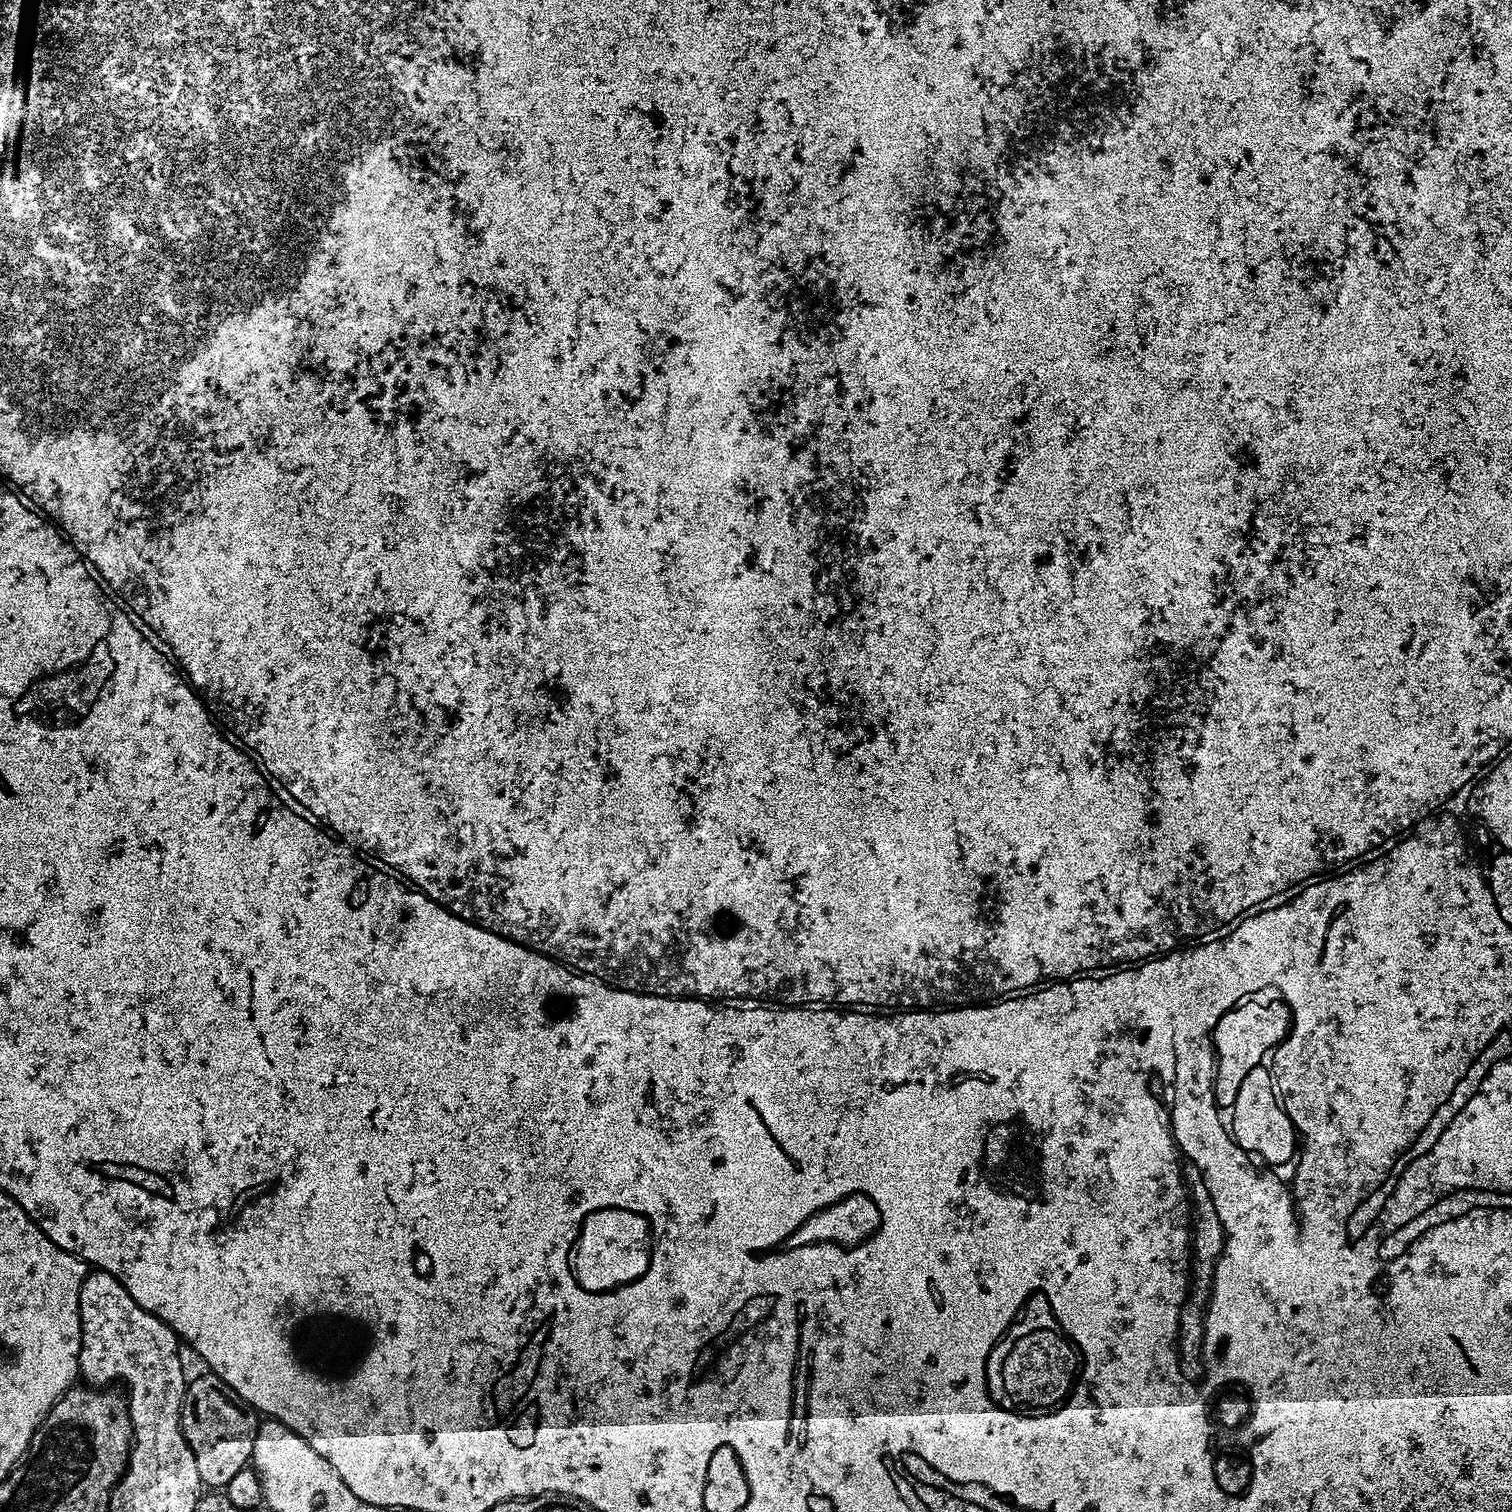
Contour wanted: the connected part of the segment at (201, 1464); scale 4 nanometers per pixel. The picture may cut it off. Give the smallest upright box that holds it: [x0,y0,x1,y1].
[180,1375,262,1490]

